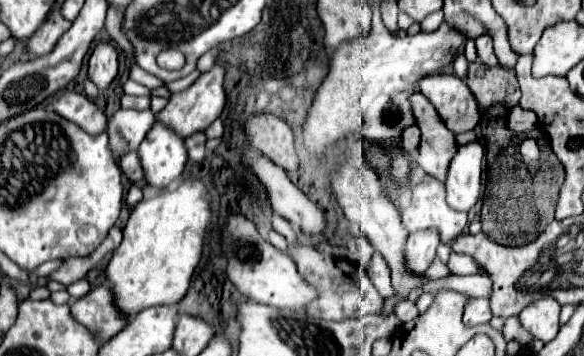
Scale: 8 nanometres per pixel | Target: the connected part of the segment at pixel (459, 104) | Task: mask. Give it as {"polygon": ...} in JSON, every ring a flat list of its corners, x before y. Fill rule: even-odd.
{"polygon":[[431,75,419,81,421,93,431,101,451,133,471,131,481,121,481,109,463,79,457,75]]}

